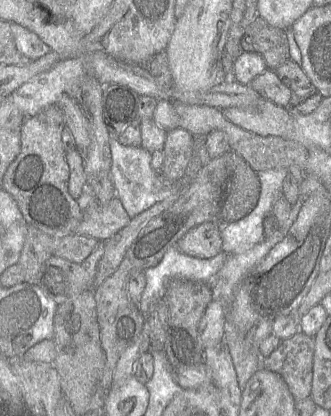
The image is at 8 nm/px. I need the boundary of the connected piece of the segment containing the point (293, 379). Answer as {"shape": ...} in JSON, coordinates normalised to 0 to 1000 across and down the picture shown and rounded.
{"shape":[[[900,796],[885,808],[852,817],[810,858],[792,861],[792,882],[849,901],[891,962],[921,959],[940,952],[949,837],[946,808]]]}

